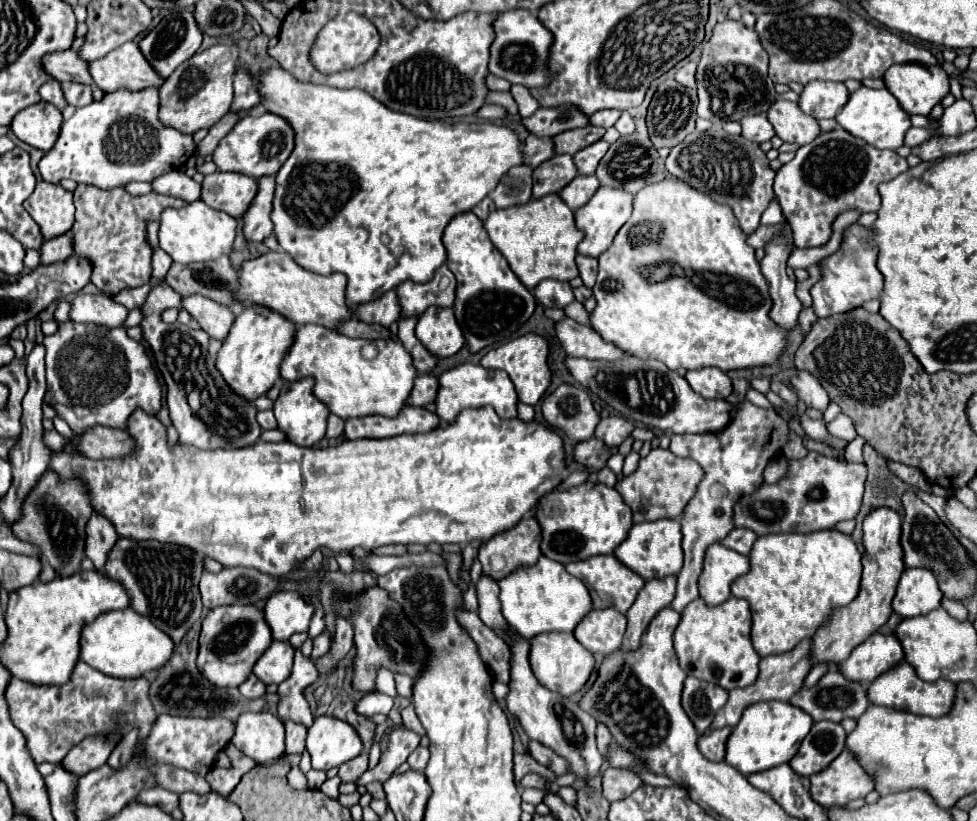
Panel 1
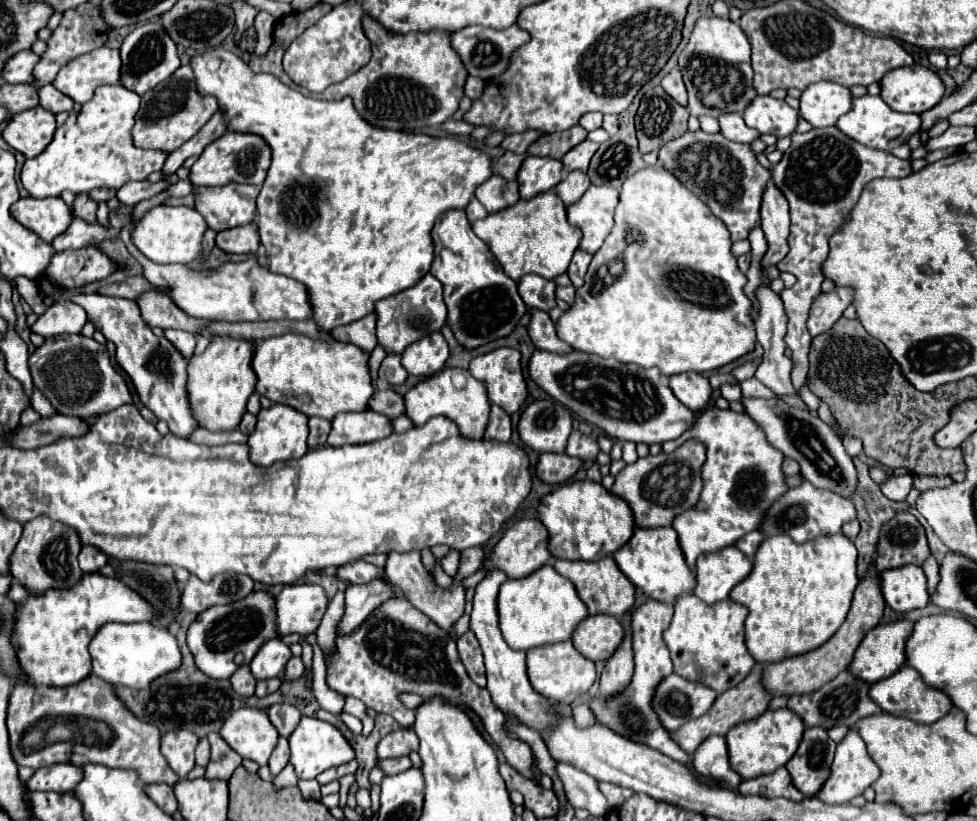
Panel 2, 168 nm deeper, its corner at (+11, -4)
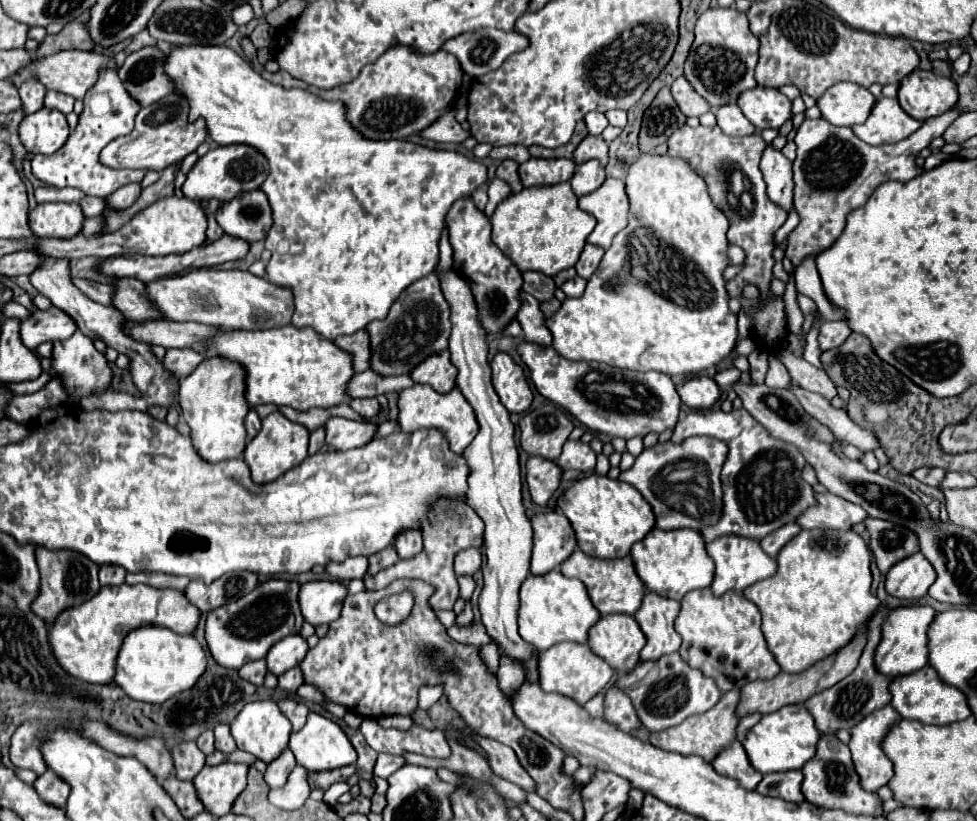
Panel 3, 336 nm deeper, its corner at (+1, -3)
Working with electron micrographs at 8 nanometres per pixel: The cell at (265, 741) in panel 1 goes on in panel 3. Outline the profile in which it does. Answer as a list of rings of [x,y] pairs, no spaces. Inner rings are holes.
[[[253,701],[253,703],[247,703],[241,709],[241,713],[231,721],[231,735],[239,749],[253,753],[257,759],[265,763],[271,763],[273,759],[277,759],[277,755],[283,753],[283,749],[287,749],[291,723],[283,717],[275,701]]]

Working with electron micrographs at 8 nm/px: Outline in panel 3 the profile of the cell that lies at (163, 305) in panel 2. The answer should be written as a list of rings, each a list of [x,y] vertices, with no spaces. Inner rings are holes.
[[[119,279],[117,281],[117,293],[113,305],[123,311],[127,319],[163,319],[147,299],[143,299],[143,287],[145,283],[139,279]]]

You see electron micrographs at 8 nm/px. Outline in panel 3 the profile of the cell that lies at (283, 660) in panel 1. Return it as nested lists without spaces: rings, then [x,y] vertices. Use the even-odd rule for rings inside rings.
[[[291,635],[287,639],[281,639],[279,643],[275,643],[275,647],[271,647],[271,651],[267,653],[267,669],[273,671],[275,675],[281,675],[283,669],[289,671],[293,667],[297,667],[303,657],[307,653],[307,641],[301,635]]]

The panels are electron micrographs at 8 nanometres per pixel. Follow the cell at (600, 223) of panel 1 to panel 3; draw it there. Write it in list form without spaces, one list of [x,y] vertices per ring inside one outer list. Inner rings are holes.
[[[607,177],[599,189],[579,199],[579,207],[597,219],[597,227],[587,241],[607,249],[613,237],[627,225],[629,199],[625,193],[625,183],[621,179]]]

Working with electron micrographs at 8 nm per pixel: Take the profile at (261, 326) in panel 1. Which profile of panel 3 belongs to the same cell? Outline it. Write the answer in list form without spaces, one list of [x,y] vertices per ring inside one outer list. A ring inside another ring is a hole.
[[[207,357],[199,367],[181,379],[179,385],[181,413],[191,427],[191,439],[199,455],[211,463],[241,457],[247,445],[247,431],[243,419],[249,411],[243,399],[243,367],[239,363],[223,363],[223,359]]]

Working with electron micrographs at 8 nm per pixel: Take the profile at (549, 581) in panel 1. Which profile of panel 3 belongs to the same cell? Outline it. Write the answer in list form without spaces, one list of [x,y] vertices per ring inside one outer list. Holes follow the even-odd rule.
[[[553,569],[547,575],[529,575],[519,589],[519,601],[519,635],[539,651],[561,641],[585,643],[589,627],[601,617],[591,599],[587,599],[583,583],[579,583],[579,579],[565,577],[559,569]]]

